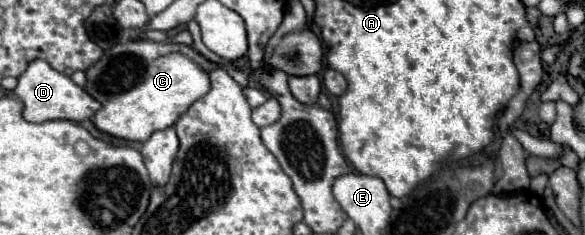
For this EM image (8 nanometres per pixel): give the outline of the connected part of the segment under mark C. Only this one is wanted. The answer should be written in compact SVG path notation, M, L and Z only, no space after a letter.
M148 39L142 41L126 41L126 43L118 43L112 49L108 49L102 59L92 65L86 71L88 83L86 83L86 91L98 99L102 103L102 109L94 115L94 125L118 139L126 139L126 141L146 141L154 131L172 127L178 117L200 97L204 97L210 89L210 77L208 73L212 69L220 67L218 63L206 59L204 55L200 55L196 49L186 47L186 45L174 45L174 43L154 43Z

